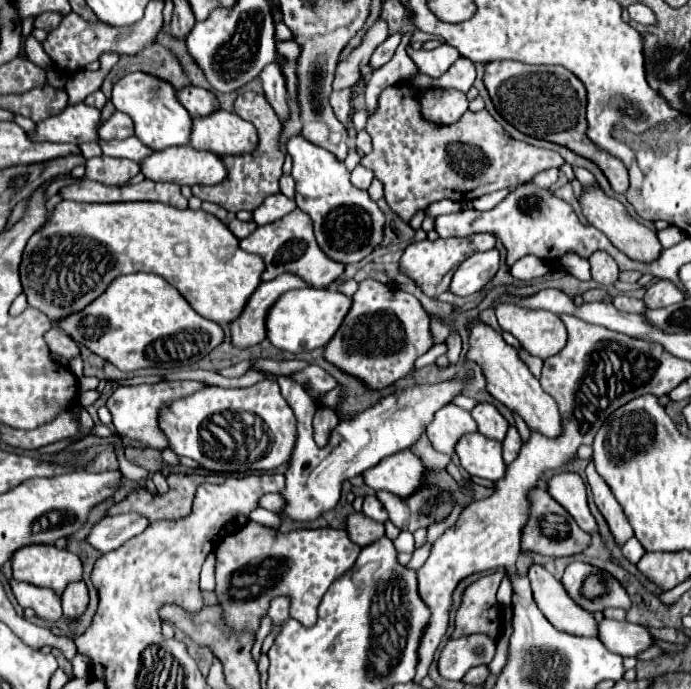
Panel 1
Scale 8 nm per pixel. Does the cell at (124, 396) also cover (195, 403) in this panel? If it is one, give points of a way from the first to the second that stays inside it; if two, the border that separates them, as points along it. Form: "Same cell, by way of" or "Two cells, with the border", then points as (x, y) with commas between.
Two cells, with the border (166, 447), (166, 437), (158, 428), (160, 408), (172, 400), (186, 397), (207, 386)

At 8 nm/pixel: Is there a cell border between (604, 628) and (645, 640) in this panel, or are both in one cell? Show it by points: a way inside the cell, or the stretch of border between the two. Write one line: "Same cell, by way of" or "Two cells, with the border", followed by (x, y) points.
Same cell, by way of (624, 637)

